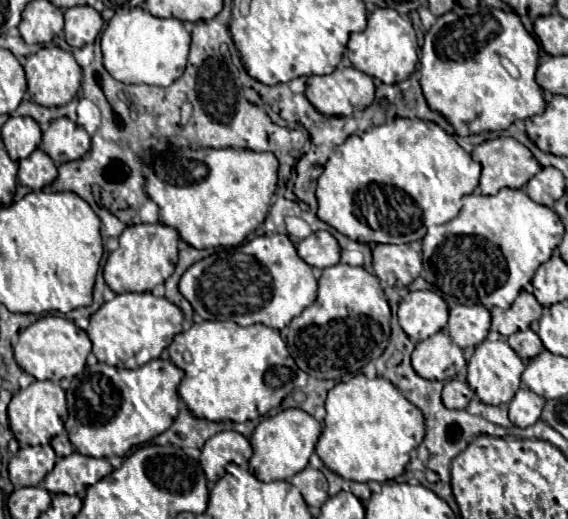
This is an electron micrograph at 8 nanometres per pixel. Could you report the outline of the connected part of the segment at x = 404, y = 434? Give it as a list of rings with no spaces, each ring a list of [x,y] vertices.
[[[370,361],[362,371],[350,377],[350,380],[341,381],[328,391],[324,431],[316,443],[315,453],[318,453],[318,457],[330,471],[334,471],[336,475],[340,475],[346,481],[386,483],[404,473],[412,451],[422,443],[424,435],[426,435],[426,425],[424,425],[422,411],[416,405],[412,405],[398,391],[396,385],[392,385],[388,379],[380,377],[378,369],[376,369],[376,361]]]

